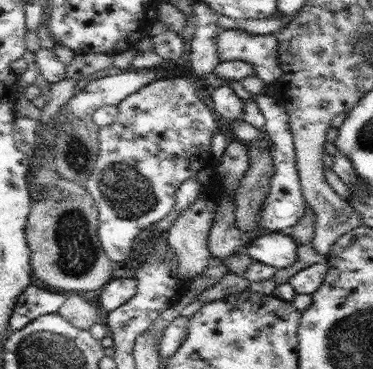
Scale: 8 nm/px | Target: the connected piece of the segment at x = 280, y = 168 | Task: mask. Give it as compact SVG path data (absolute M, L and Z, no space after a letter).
M261 92L258 95L253 95L253 99L264 116L264 132L272 140L272 159L274 159L274 176L272 176L266 200L262 204L262 212L258 216L258 226L271 231L289 231L302 218L302 215L306 212L307 204L301 192L289 117L284 111L282 104L278 103L274 96L271 97Z

